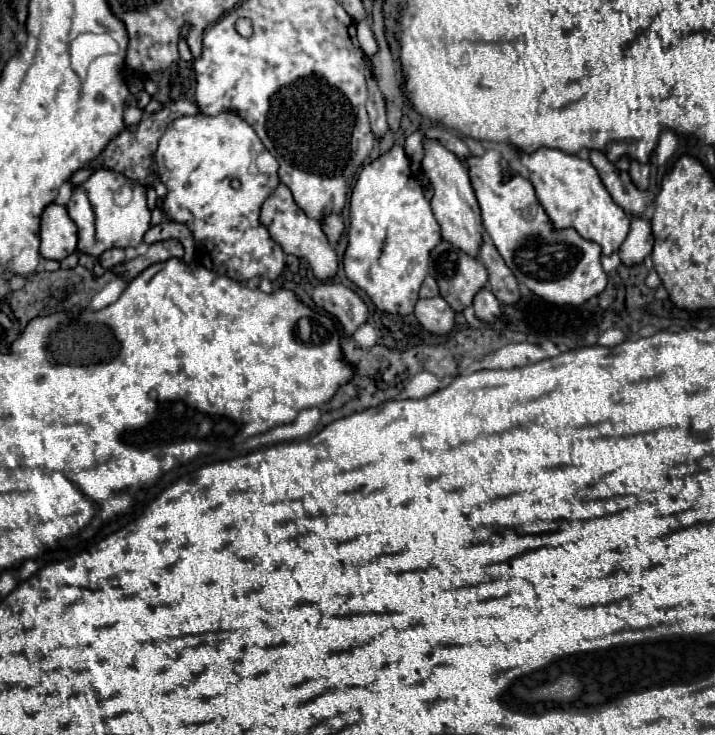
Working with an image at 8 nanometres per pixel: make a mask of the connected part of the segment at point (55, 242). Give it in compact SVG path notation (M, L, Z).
M59 203L47 205L41 215L41 257L63 261L77 249L77 227L71 221L67 207Z

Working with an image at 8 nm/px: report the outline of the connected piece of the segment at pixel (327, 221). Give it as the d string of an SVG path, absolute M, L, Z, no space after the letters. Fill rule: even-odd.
M329 215L329 217L323 219L321 225L323 225L323 231L325 231L329 243L331 243L331 245L337 245L337 243L341 241L343 231L345 231L345 225L343 225L341 217L339 217L339 215Z

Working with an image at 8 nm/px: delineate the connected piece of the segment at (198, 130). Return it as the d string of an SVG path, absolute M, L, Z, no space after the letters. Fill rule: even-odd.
M219 113L217 117L197 115L183 115L175 119L165 135L159 139L159 147L155 151L155 171L163 185L167 187L167 195L163 199L163 213L167 221L179 221L187 225L195 239L195 253L197 263L219 273L227 275L233 281L249 281L253 277L265 277L275 281L285 269L285 253L279 249L279 243L271 241L267 229L259 221L259 209L271 193L275 193L275 185L281 183L277 171L277 159L265 149L259 141L257 133L243 121L239 115L233 113ZM237 179L241 183L239 189L231 187L231 181Z

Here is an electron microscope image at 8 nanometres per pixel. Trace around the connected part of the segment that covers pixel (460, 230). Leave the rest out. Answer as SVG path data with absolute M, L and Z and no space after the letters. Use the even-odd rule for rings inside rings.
M425 141L425 157L421 163L433 187L431 207L433 207L435 219L441 225L443 239L455 245L457 249L465 251L467 255L477 257L479 241L483 241L483 221L479 213L479 201L475 197L475 191L471 189L471 177L467 173L467 167L437 141Z

